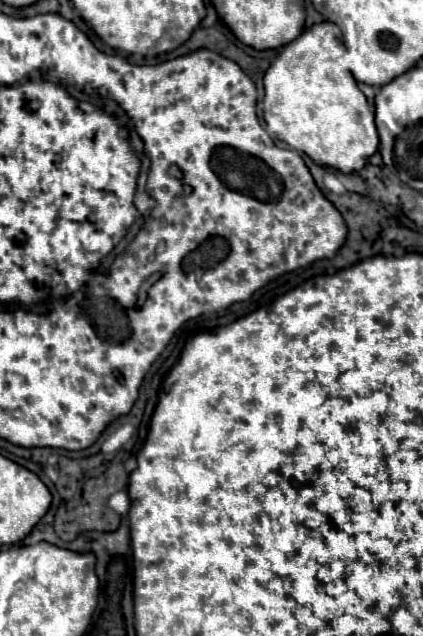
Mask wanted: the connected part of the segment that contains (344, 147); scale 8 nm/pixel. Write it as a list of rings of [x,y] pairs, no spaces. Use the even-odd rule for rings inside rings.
[[[320,22],[320,24],[314,24],[312,28],[308,28],[308,30],[304,30],[302,34],[300,34],[300,38],[296,38],[296,40],[292,40],[290,44],[286,44],[282,50],[280,50],[280,54],[278,54],[278,58],[272,62],[272,66],[268,68],[268,72],[264,74],[264,88],[266,88],[266,96],[264,96],[264,122],[266,122],[266,128],[268,128],[268,132],[270,134],[274,134],[276,138],[280,138],[286,146],[290,146],[290,148],[296,148],[296,150],[300,150],[302,154],[306,154],[306,156],[310,156],[316,164],[322,164],[322,166],[330,166],[330,168],[336,168],[336,170],[340,170],[340,172],[344,172],[344,174],[352,174],[352,172],[358,172],[358,170],[362,170],[364,168],[364,164],[368,162],[368,158],[378,150],[378,132],[376,132],[376,126],[374,126],[374,109],[366,99],[366,96],[360,92],[360,88],[356,86],[356,80],[354,80],[354,76],[350,74],[350,70],[348,70],[348,57],[344,57],[344,52],[346,52],[346,46],[344,46],[344,42],[342,42],[342,34],[340,34],[340,28],[336,26],[336,24],[332,24],[332,22]]]

